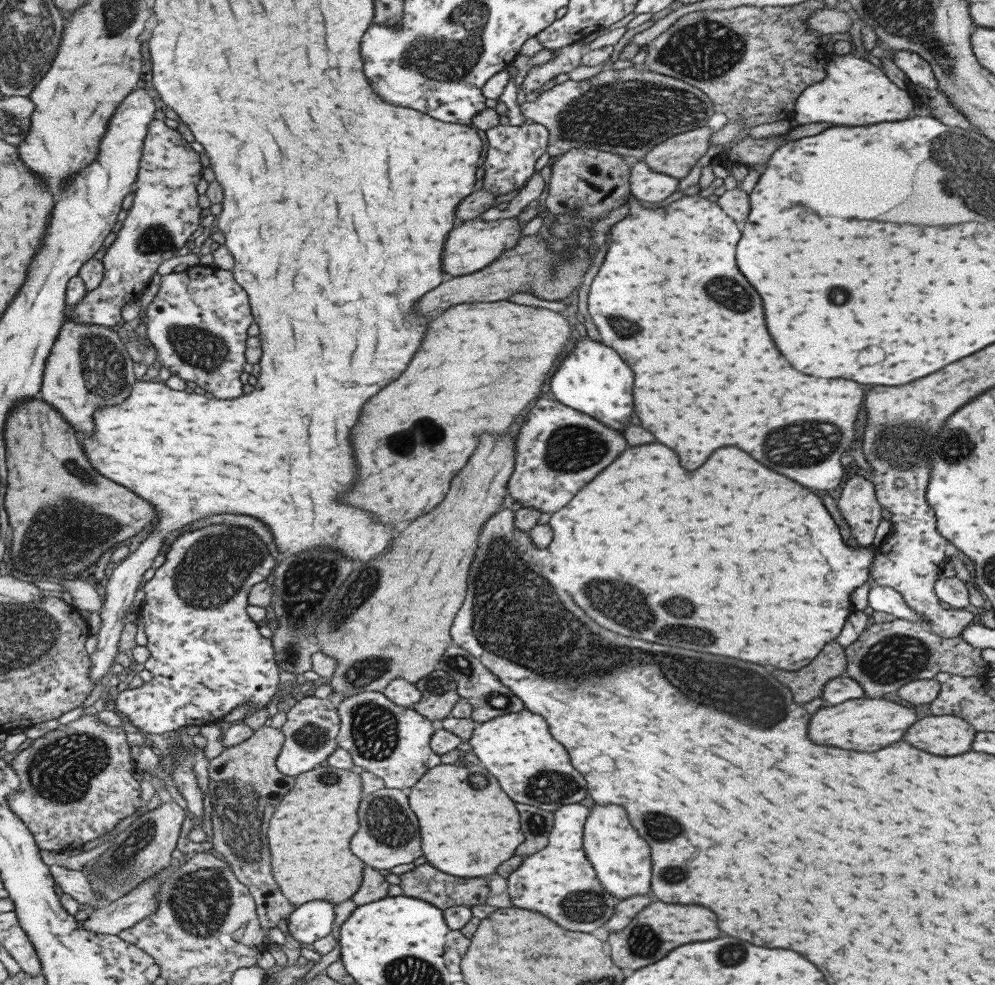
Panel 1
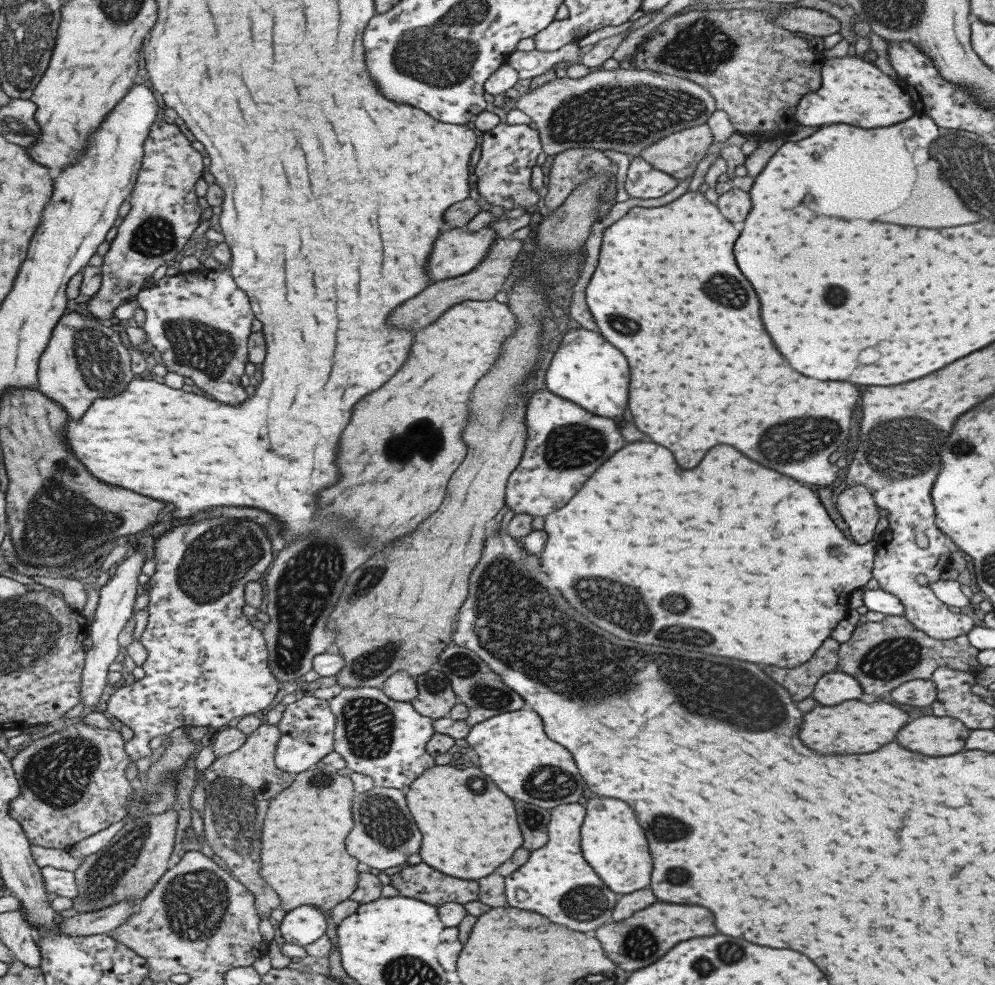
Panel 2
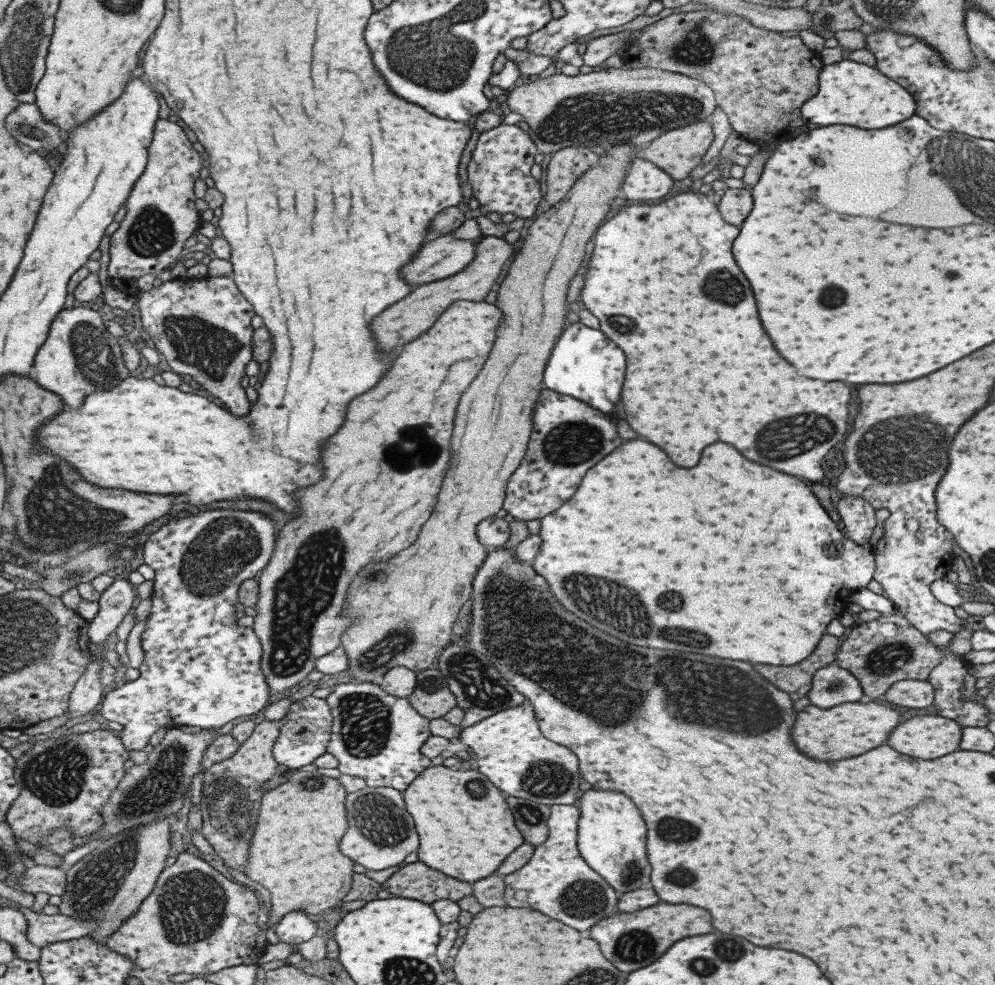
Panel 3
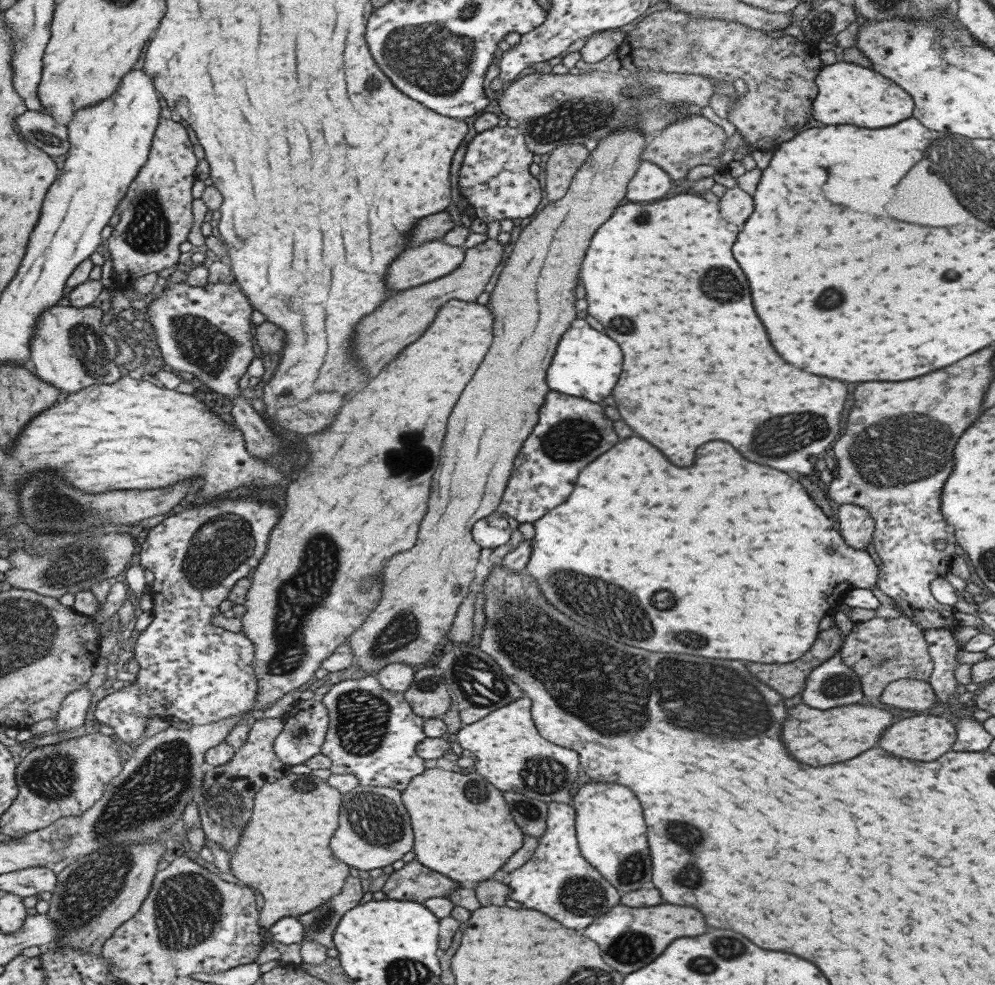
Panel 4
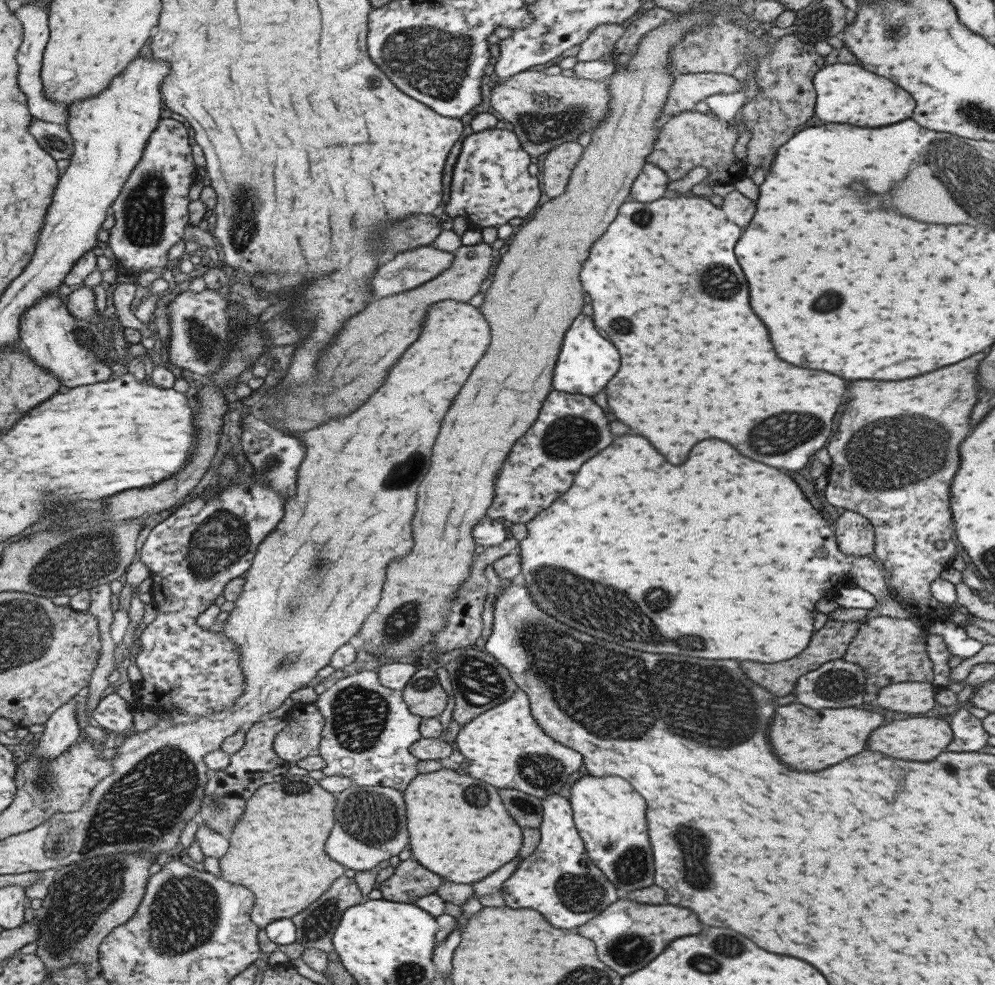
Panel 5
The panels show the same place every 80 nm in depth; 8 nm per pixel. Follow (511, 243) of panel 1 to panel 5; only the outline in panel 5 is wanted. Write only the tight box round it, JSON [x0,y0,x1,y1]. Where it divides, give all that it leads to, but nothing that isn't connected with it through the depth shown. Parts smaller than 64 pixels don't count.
[370,245,453,298]

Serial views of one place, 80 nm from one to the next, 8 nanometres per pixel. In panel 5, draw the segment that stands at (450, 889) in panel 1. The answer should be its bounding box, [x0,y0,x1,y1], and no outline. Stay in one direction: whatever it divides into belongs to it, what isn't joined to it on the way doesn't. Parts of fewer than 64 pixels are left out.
[378,859,445,902]

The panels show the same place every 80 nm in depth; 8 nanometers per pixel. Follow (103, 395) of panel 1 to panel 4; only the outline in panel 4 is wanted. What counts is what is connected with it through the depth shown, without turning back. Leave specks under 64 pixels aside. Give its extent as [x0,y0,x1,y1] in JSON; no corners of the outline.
[24,303,121,395]

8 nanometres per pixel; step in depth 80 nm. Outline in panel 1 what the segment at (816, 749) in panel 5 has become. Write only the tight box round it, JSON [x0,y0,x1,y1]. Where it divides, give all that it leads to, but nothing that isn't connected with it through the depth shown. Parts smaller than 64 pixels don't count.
[807,697,915,752]

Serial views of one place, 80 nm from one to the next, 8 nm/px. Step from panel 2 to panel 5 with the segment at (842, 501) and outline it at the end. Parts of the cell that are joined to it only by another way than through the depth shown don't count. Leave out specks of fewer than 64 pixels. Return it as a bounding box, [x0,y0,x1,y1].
[834,510,874,558]

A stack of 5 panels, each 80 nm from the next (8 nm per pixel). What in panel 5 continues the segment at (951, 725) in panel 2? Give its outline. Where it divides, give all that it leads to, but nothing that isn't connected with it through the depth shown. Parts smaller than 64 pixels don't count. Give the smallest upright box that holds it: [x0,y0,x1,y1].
[867,715,952,762]

